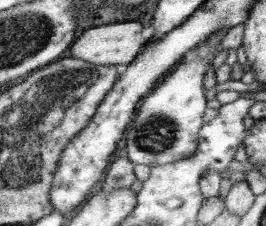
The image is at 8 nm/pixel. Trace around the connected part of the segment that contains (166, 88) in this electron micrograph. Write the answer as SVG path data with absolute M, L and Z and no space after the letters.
M229 28L218 30L207 42L198 45L193 50L195 58L187 62L180 62L176 69L167 75L165 81L154 89L149 97L139 106L138 114L131 121L131 128L126 132L124 143L127 148L127 157L135 164L143 164L153 169L153 166L170 164L194 157L198 153L198 142L203 118L207 108L206 92L203 92L203 74L207 62L219 52L217 45Z

